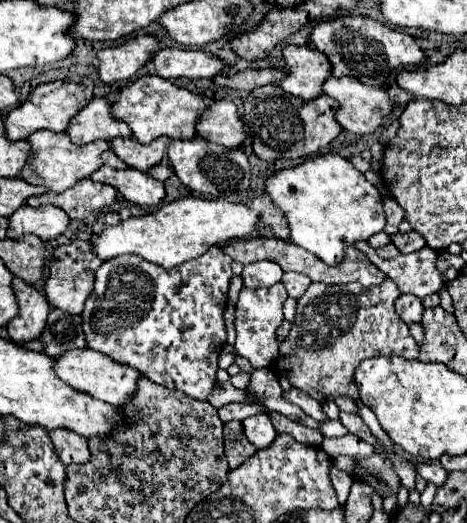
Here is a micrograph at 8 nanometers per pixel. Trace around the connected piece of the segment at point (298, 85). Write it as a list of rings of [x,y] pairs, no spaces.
[[[285,45],[283,59],[287,65],[287,77],[279,83],[287,93],[311,101],[323,93],[323,83],[331,77],[331,63],[323,53],[313,47]]]

